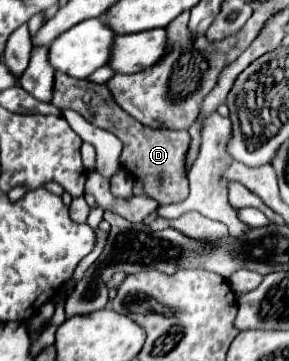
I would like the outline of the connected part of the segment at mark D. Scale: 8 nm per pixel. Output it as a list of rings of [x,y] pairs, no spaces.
[[[56,73],[54,77],[54,97],[52,103],[58,109],[74,109],[90,119],[90,123],[98,125],[114,133],[124,149],[120,153],[120,165],[130,173],[138,175],[134,179],[142,179],[146,183],[146,195],[156,199],[160,205],[180,203],[188,197],[188,179],[186,179],[186,153],[190,147],[188,131],[168,131],[168,129],[152,129],[136,121],[132,115],[124,113],[116,101],[112,101],[112,91],[106,85],[98,85],[86,79],[74,79],[64,73]]]

